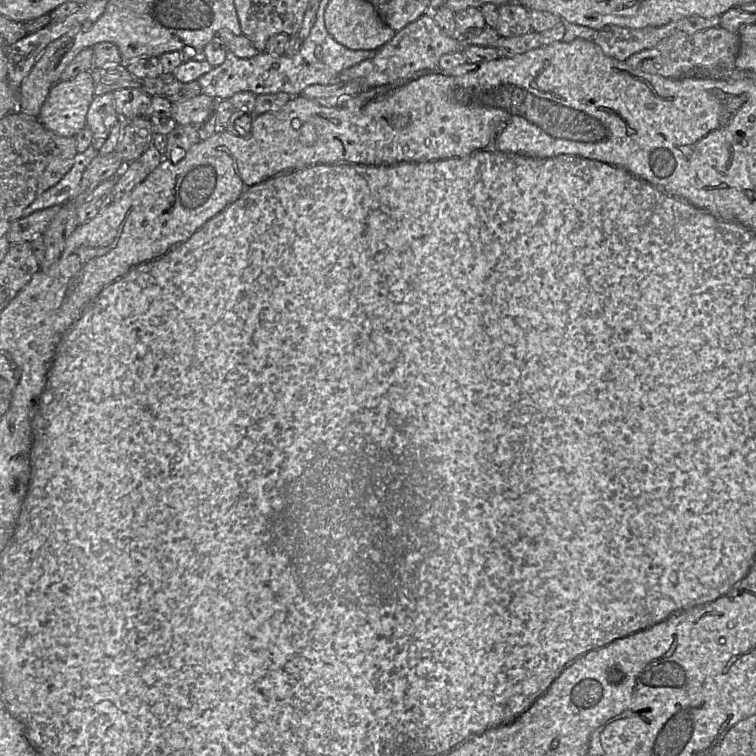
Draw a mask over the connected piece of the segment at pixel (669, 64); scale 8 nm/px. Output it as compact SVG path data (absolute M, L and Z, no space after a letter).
M717 26L694 34L676 32L654 47L633 54L625 62L631 68L664 78L715 78L720 73L736 68L735 59L739 49L738 33Z

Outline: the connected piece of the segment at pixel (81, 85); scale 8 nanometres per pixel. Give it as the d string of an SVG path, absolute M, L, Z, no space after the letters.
M82 72L50 89L37 118L59 136L76 136L87 125L86 117L94 97L91 72Z

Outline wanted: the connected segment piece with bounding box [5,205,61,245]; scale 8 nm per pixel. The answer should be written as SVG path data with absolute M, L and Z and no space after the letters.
M61 205L52 206L11 222L6 239L13 245L30 242L35 236L42 236L60 209Z

